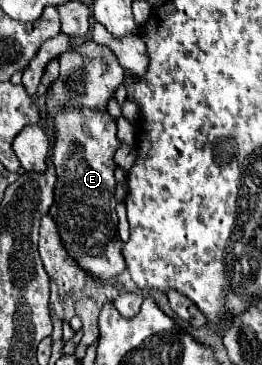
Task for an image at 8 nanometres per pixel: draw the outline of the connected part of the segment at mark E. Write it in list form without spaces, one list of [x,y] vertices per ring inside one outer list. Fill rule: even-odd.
[[[69,109],[55,117],[57,123],[57,143],[53,147],[53,165],[57,171],[57,185],[55,185],[55,201],[49,209],[49,215],[59,227],[59,237],[63,241],[63,247],[75,261],[79,261],[79,267],[99,283],[107,283],[115,279],[119,273],[125,271],[125,261],[121,255],[121,239],[117,237],[117,215],[115,215],[115,177],[113,177],[113,155],[119,149],[119,141],[115,137],[115,121],[109,113],[101,111],[89,111],[89,109]]]

